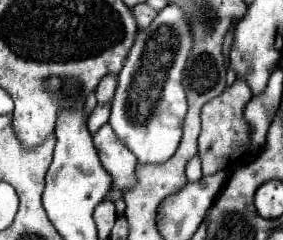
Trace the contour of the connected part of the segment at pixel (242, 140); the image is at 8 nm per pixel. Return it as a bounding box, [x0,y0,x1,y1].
[199,80,251,174]

